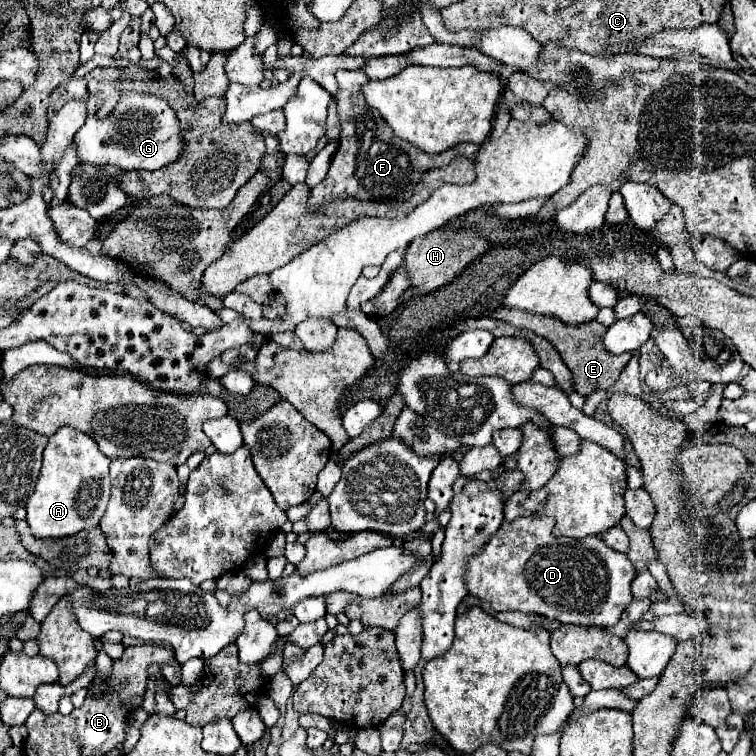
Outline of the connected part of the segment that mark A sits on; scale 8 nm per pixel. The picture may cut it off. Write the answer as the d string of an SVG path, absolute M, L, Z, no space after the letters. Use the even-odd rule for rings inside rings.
M71 426L59 428L53 436L49 436L49 442L43 452L43 466L39 480L35 484L35 492L29 496L27 502L27 522L31 528L31 534L37 538L65 538L71 534L77 534L81 530L91 530L99 526L99 520L103 518L103 512L109 502L109 458L97 448L95 440Z

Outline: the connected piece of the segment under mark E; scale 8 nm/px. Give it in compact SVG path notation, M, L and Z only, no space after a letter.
M497 308L493 314L493 318L505 320L509 324L515 324L519 328L527 328L535 334L539 334L541 338L549 340L553 344L553 348L561 354L561 360L567 364L567 368L573 374L573 382L575 382L575 392L579 392L581 396L589 396L595 390L607 390L615 384L615 380L619 378L623 366L629 362L631 354L619 354L613 356L603 348L603 334L607 332L605 326L593 322L585 322L579 326L565 326L563 322L549 318L549 316L537 316L537 314L529 314L529 312L521 312L521 310L509 310L509 308Z

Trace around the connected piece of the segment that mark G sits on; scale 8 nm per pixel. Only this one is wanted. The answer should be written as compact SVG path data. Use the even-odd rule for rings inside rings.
M123 92L111 114L113 116L107 116L103 120L97 116L89 116L81 126L81 130L75 134L77 156L81 162L111 164L111 166L119 166L121 170L159 170L167 164L173 164L175 158L181 156L183 152L181 126L175 110L163 98L157 98L153 94L141 94L141 92Z

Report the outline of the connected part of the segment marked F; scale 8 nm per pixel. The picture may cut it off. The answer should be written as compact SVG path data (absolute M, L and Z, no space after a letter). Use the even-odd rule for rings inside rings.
M337 70L335 78L339 84L335 100L337 100L337 116L341 120L341 138L325 180L311 190L313 208L341 196L373 200L373 202L391 202L397 198L407 200L411 198L413 188L421 180L423 172L431 168L447 166L457 156L467 156L471 160L475 158L479 144L459 144L441 154L421 152L407 140L401 140L399 136L395 136L395 132L389 128L389 124L381 118L377 110L367 110L369 106L361 94L361 84L367 82L365 72Z

